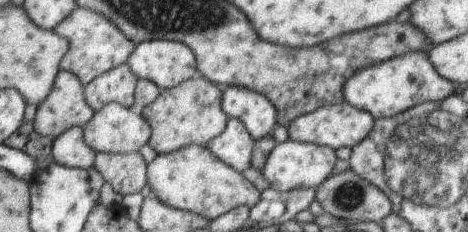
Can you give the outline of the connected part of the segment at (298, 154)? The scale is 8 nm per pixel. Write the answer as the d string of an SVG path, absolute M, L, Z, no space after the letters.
M287 139L286 142L278 143L270 150L261 173L270 184L269 187L276 191L315 189L333 173L337 160L332 147Z

